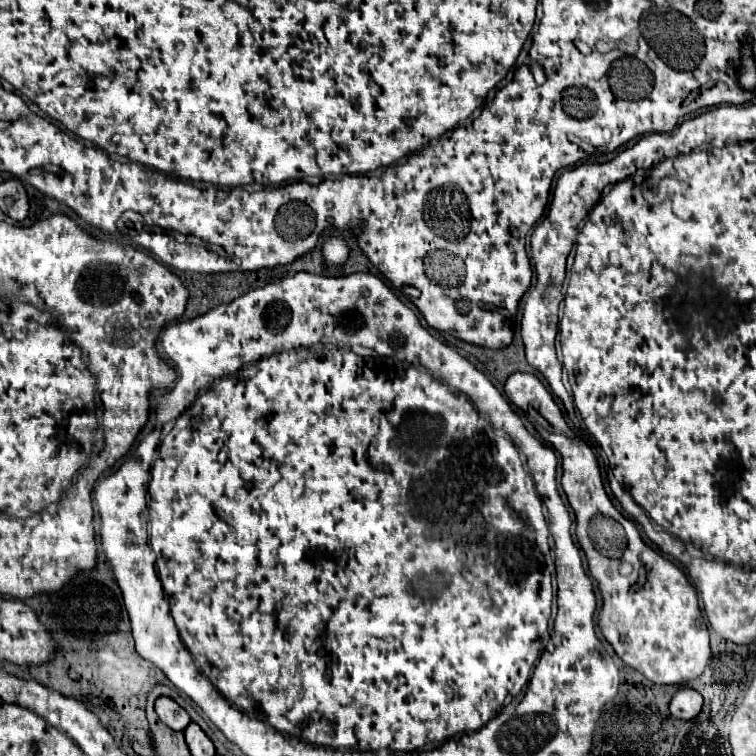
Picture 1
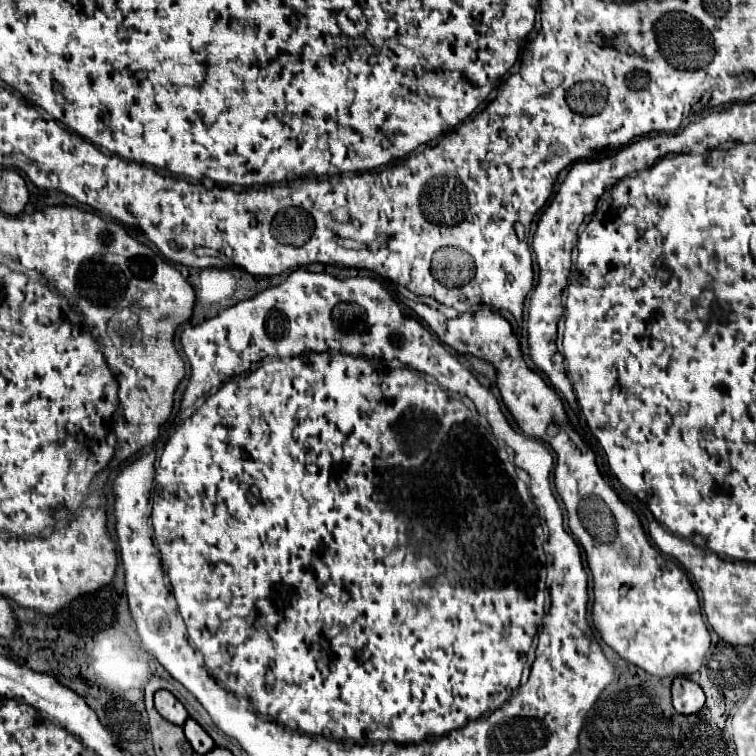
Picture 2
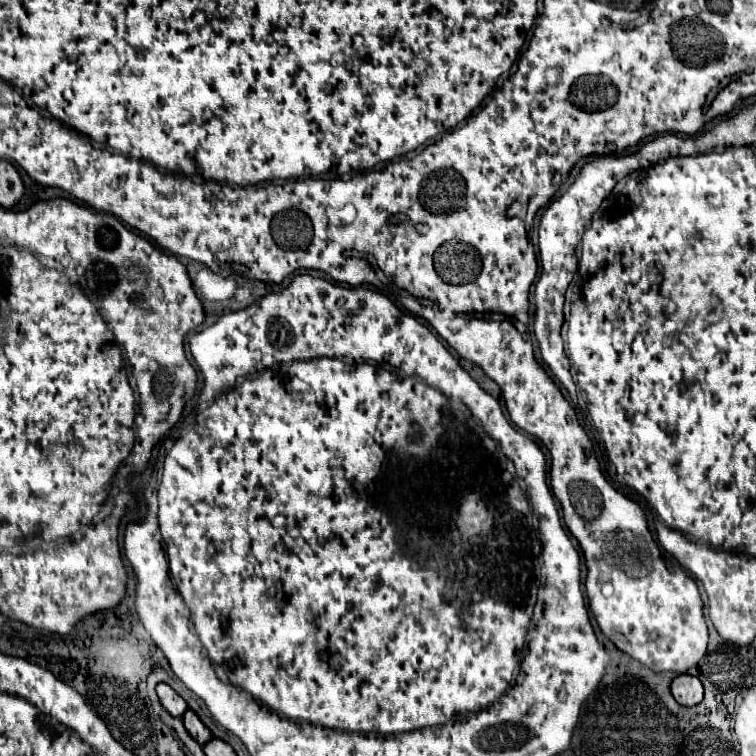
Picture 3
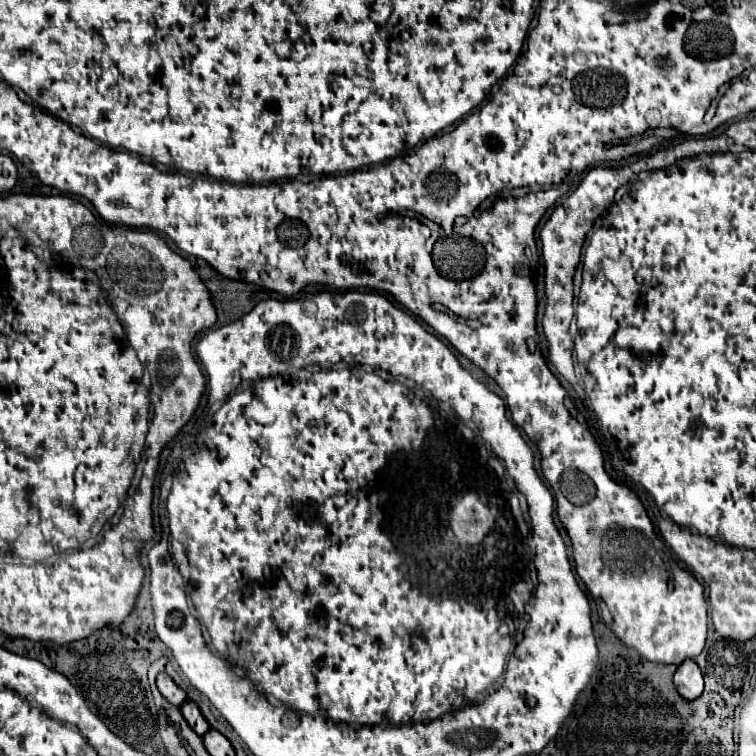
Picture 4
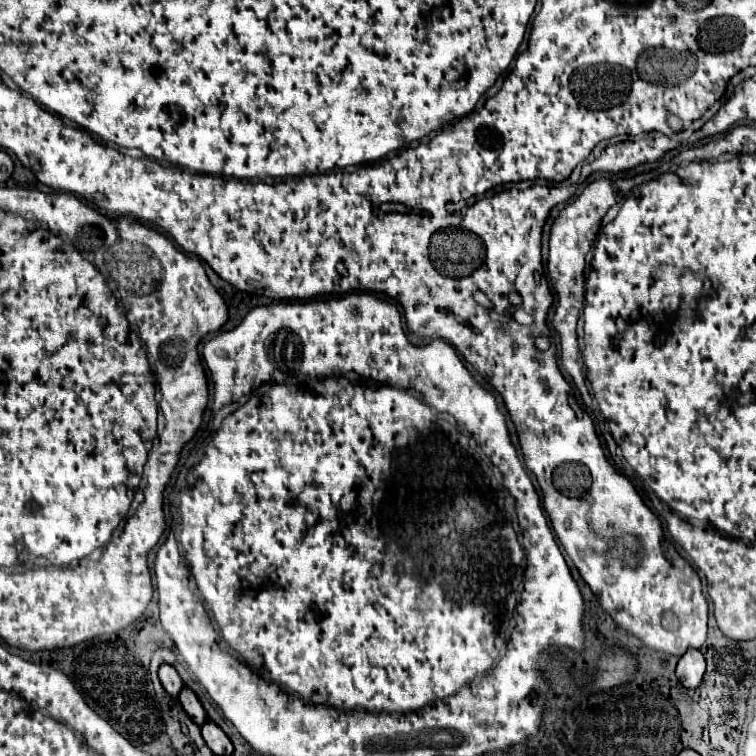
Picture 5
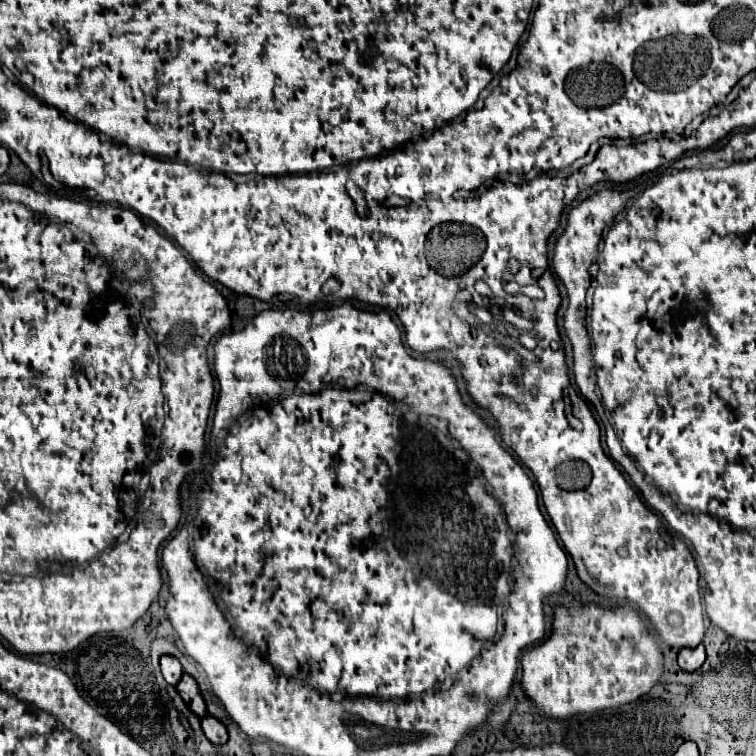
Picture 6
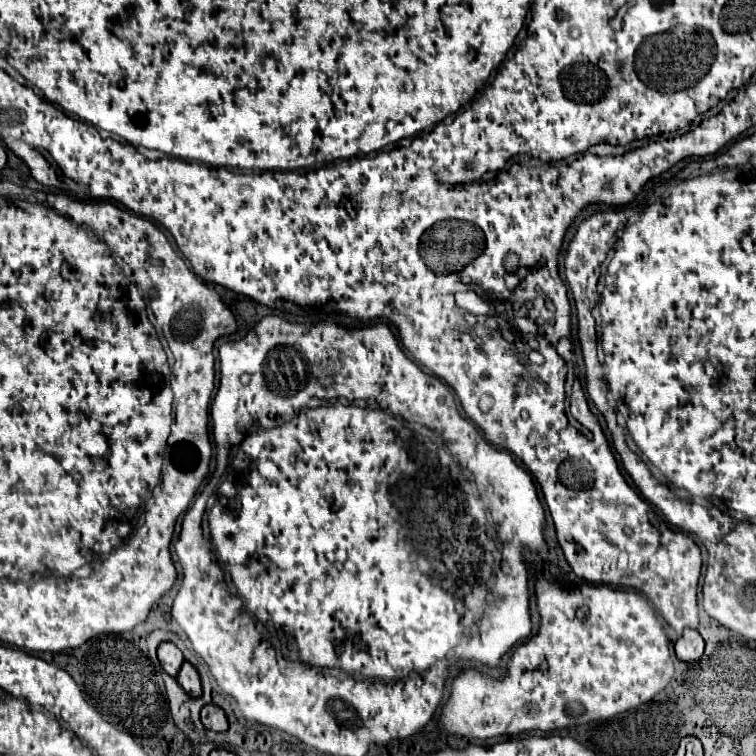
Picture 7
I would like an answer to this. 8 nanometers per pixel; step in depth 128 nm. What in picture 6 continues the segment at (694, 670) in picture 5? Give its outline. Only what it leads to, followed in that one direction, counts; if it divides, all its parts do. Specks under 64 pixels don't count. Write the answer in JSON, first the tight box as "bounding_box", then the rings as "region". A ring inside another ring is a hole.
{"bounding_box":[678,644,706,672],"region":[[[698,644],[696,648],[682,648],[678,652],[678,666],[686,672],[694,672],[704,664],[704,660],[706,660],[704,644]]]}

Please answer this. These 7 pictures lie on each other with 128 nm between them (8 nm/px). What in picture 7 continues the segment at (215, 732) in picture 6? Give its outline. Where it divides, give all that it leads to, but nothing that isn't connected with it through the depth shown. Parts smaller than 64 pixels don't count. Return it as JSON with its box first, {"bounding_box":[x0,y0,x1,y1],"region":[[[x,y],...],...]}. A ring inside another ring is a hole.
{"bounding_box":[202,704,228,732],"region":[[[206,704],[202,708],[202,724],[214,732],[228,730],[228,718],[226,718],[224,710],[220,706],[214,706],[214,704]]]}

